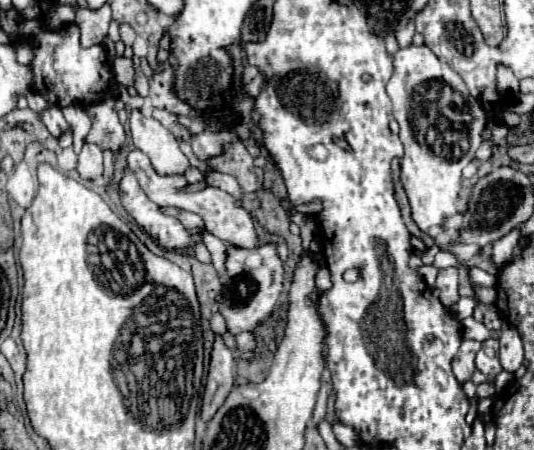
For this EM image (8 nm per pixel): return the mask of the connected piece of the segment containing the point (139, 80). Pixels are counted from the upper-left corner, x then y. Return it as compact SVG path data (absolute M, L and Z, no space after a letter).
M133 55L132 61L135 69L134 88L138 90L138 94L140 94L142 98L146 98L146 96L148 96L148 80L146 80L146 76L142 73L140 59L136 55Z

